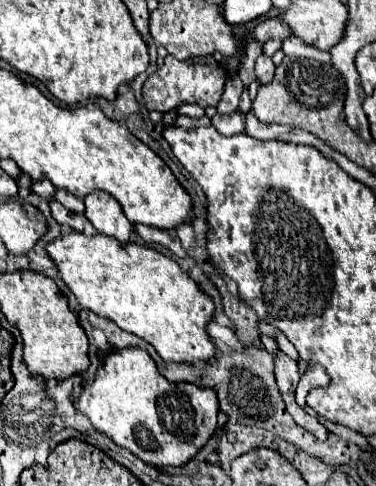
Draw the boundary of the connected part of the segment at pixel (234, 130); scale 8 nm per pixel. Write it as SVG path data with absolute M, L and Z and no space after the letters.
M235 112L235 114L215 114L211 118L211 124L215 126L215 130L223 136L235 136L235 134L241 134L243 132L243 114L241 112Z

